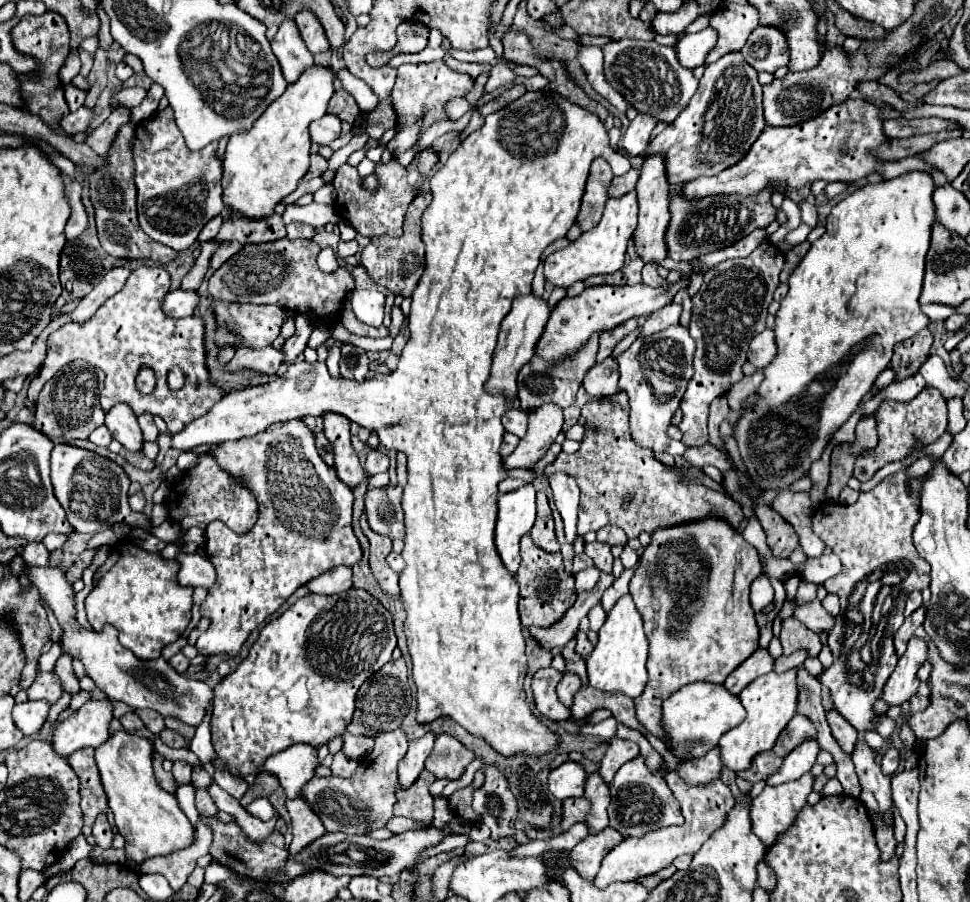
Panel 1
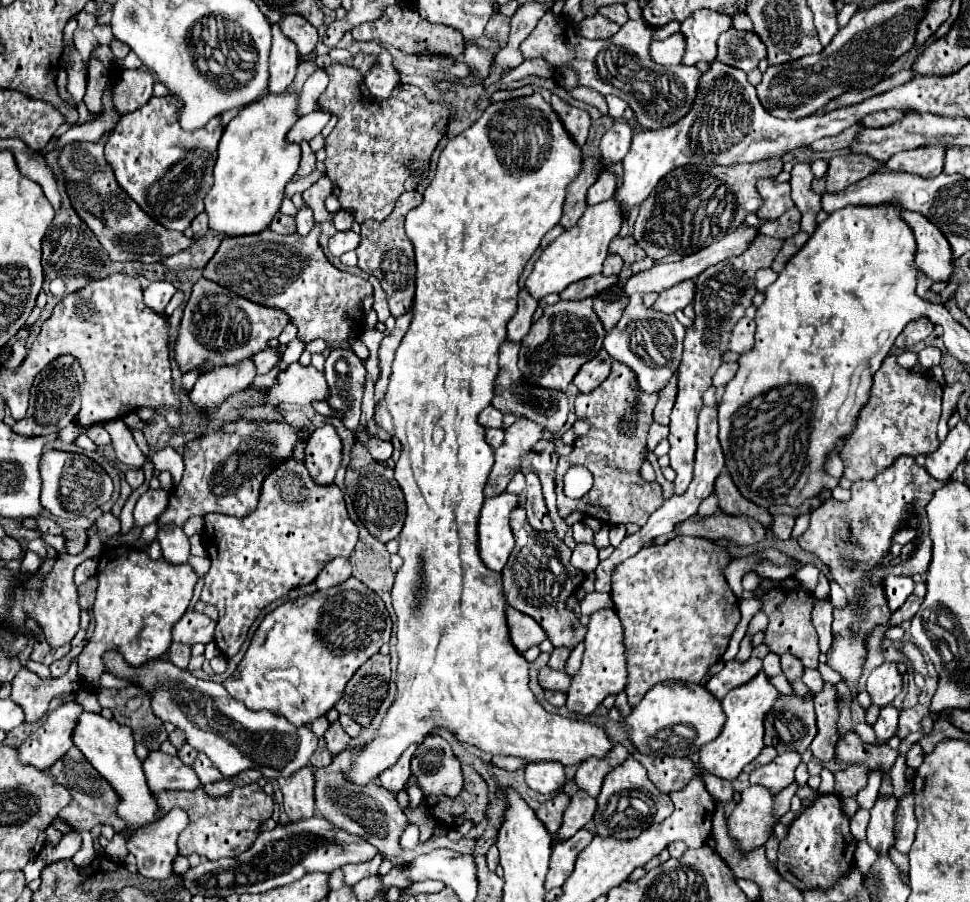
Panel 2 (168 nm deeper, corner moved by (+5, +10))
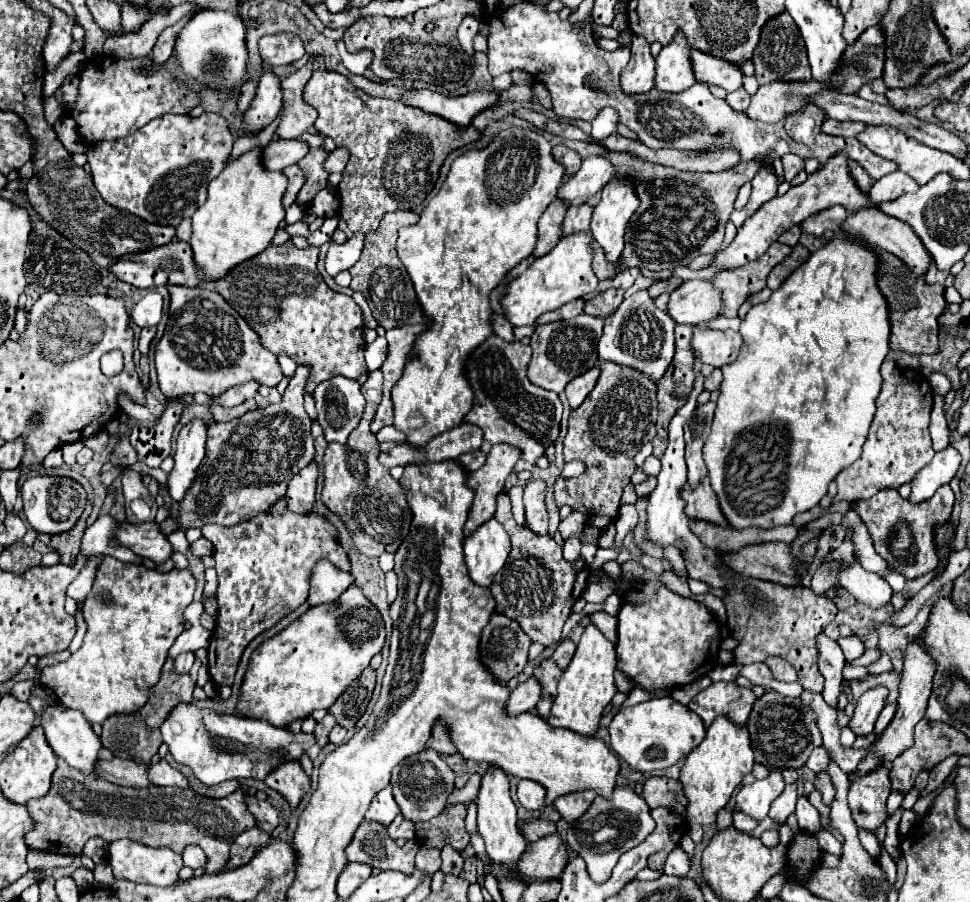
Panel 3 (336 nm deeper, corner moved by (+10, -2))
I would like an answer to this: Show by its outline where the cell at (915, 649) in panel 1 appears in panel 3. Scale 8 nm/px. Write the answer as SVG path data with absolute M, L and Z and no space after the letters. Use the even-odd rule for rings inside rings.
M880 685L880 687L868 689L858 699L858 707L854 709L854 715L850 717L850 723L848 723L848 727L854 731L854 735L874 733L874 723L886 705L886 697L888 697L888 689Z

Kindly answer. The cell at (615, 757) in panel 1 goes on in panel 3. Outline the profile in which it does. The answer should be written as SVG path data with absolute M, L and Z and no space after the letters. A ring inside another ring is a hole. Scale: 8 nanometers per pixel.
M586 791L586 793L572 793L572 795L564 795L560 799L556 799L554 807L556 811L560 813L562 819L566 821L576 821L588 807L590 803L594 801L596 795L592 795L592 791Z

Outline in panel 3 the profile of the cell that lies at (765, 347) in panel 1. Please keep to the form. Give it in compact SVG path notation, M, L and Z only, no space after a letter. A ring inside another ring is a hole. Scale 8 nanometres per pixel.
M698 329L690 339L694 357L712 367L722 367L736 361L742 347L742 335L738 331L716 331L716 329Z

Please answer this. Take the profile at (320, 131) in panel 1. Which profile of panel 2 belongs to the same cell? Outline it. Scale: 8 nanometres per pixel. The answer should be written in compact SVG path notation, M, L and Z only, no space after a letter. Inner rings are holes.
M315 109L315 111L303 115L303 117L291 127L287 139L289 139L289 141L297 141L297 143L301 143L303 139L305 139L305 141L311 141L315 135L321 133L321 129L327 125L327 121L329 121L329 113Z

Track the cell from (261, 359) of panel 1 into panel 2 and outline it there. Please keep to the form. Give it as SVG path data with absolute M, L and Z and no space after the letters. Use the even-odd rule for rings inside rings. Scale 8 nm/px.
M253 357L241 359L241 363L215 367L197 379L195 387L191 389L191 401L195 407L211 411L215 405L221 405L223 399L233 391L251 385L255 375L257 367L253 363Z

